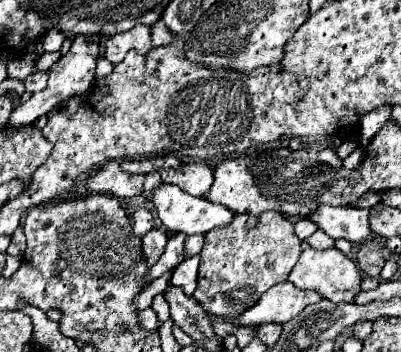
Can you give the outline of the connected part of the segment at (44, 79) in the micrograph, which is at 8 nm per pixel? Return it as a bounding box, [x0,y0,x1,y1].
[24,71,48,93]

